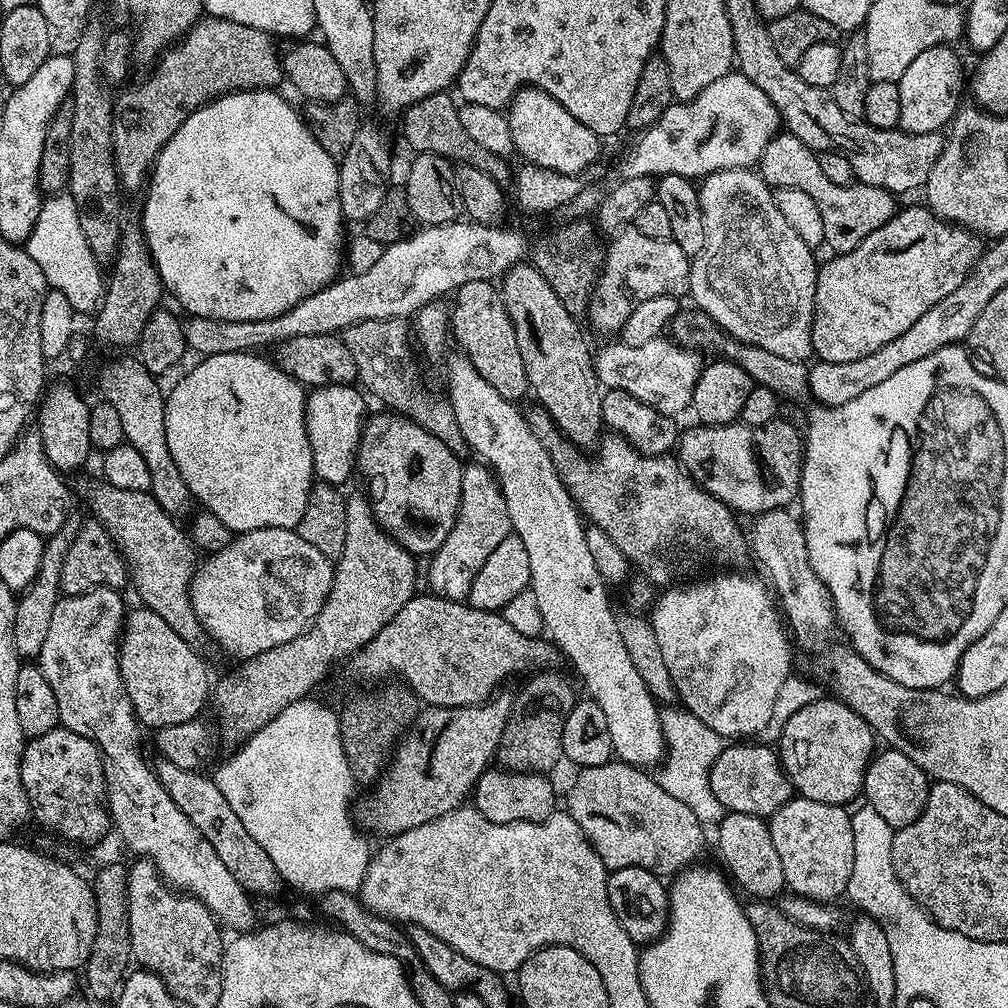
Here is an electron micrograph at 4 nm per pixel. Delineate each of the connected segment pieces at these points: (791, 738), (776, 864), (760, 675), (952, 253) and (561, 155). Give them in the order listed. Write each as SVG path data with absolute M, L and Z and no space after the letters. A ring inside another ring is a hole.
M821 698L810 702L810 706L802 706L798 714L788 719L778 737L778 755L784 773L799 795L814 802L848 806L855 796L859 797L864 791L864 775L874 755L874 747L872 748L874 733L872 727L862 717L854 714L854 710L850 710L850 706L846 706L838 698L828 699L832 700Z
M725 811L724 817L715 825L714 832L716 848L720 851L719 863L737 885L740 883L749 892L749 897L776 898L776 895L779 897L785 891L782 862L778 859L778 850L774 850L774 838L770 838L768 820L765 817Z
M712 576L685 588L672 586L661 591L664 593L661 596L659 593L650 608L652 629L658 637L679 703L725 738L750 738L754 732L761 733L768 725L770 714L774 714L778 690L782 690L786 678L794 672L785 621L769 585L760 580L752 576Z
M927 206L921 208L901 207L896 215L878 226L849 252L833 255L819 265L816 274L816 301L812 315L812 350L820 360L826 362L854 362L882 350L886 342L894 342L898 334L906 334L930 306L942 302L946 294L958 290L962 282L975 268L982 255L981 237L966 228L959 228L947 220L940 219Z
M525 86L517 92L506 109L512 144L515 151L520 152L520 160L529 164L537 164L567 176L583 173L587 164L592 164L600 156L601 137L594 134L562 102L550 98L541 88Z

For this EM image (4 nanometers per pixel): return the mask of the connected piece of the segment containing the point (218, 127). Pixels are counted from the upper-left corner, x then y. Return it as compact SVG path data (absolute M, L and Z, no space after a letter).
M255 88L249 92L231 92L219 96L204 104L162 146L156 155L156 163L150 169L146 180L148 193L144 196L144 220L142 227L144 237L148 240L148 249L152 252L152 260L163 282L167 295L173 296L188 316L202 318L218 318L226 322L250 322L251 320L269 320L310 298L318 290L328 287L342 272L342 257L346 252L346 221L342 214L340 201L340 169L337 157L326 154L322 146L318 146L318 138L308 129L307 123L296 108L288 100L279 96L279 91L271 88Z

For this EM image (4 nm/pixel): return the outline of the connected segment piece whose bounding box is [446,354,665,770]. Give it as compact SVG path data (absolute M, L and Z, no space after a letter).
M456 354L456 357L448 364L448 392L446 391L446 399L454 410L454 418L458 418L458 430L462 430L462 438L465 445L469 449L473 448L477 452L479 459L492 469L492 474L499 484L502 494L506 498L506 510L510 514L510 522L512 523L512 532L516 533L518 538L522 538L523 545L526 546L527 557L530 558L530 591L534 598L537 599L538 610L541 611L541 622L543 631L546 633L547 639L562 653L566 659L572 663L574 671L580 675L580 680L584 683L587 699L592 700L601 708L602 714L606 714L606 726L610 730L610 742L612 743L613 753L625 764L635 764L638 768L645 770L651 769L653 766L659 765L664 759L664 735L662 734L662 726L660 725L660 711L654 697L650 694L650 690L646 690L646 682L642 682L642 677L638 675L638 670L634 667L634 662L630 659L630 654L626 651L626 646L622 643L622 634L618 630L617 613L612 613L612 604L608 601L609 585L604 583L603 578L598 574L598 569L594 566L594 558L590 555L590 550L586 546L586 527L585 521L582 519L582 513L576 507L576 502L566 490L566 486L560 478L560 472L554 466L548 449L545 448L543 441L539 436L535 436L532 428L528 425L527 417L522 411L519 412L517 405L511 400L502 398L502 394L498 394L498 390L494 390L494 386L490 386L490 382L486 382L486 378L482 378L482 374L478 374L478 370L474 370L474 366L469 362L467 356Z

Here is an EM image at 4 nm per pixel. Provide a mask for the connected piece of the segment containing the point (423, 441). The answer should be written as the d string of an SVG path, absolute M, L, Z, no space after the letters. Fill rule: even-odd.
M404 414L388 415L392 416L367 417L364 430L360 433L360 447L356 450L356 467L359 475L364 475L364 484L368 487L368 505L372 507L374 519L406 551L417 558L424 558L436 552L442 542L446 542L446 534L450 534L454 526L462 494L464 464L459 455L453 454L415 420Z

